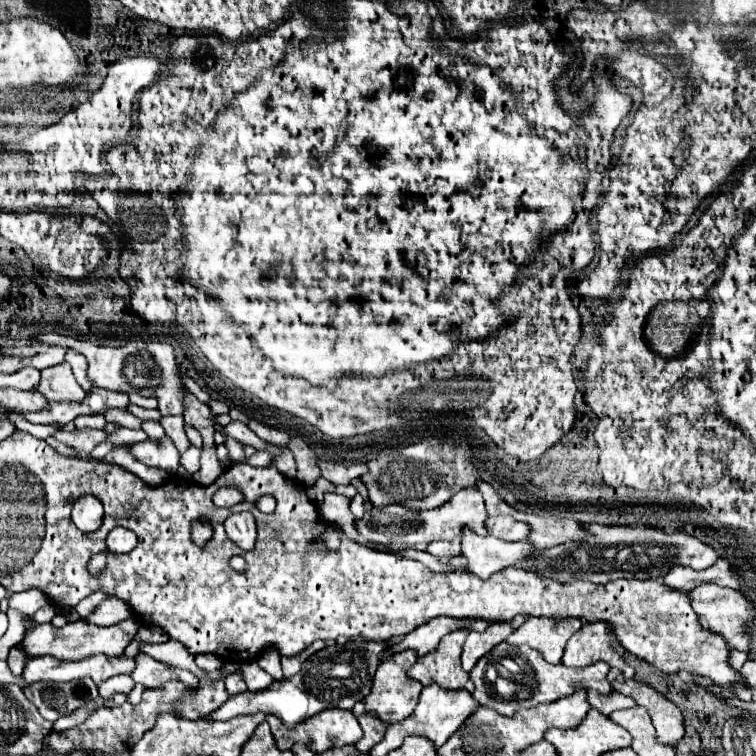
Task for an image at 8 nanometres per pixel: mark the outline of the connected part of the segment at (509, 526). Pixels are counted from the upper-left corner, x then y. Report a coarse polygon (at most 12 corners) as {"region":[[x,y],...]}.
{"region":[[512,516],[488,520],[490,532],[502,540],[524,540],[526,522]]}

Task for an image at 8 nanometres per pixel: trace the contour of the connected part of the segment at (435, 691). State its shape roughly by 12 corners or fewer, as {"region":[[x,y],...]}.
{"region":[[430,684],[408,718],[390,724],[376,748],[396,750],[406,736],[438,746],[480,704],[468,690]]}

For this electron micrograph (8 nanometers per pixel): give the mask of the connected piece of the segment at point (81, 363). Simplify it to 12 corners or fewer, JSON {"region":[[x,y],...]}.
{"region":[[68,350],[66,362],[72,366],[78,384],[92,390],[86,378],[86,358]]}

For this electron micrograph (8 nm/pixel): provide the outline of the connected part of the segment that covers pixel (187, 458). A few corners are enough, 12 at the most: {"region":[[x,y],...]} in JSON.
{"region":[[192,446],[180,464],[188,474],[200,468],[200,450]]}

